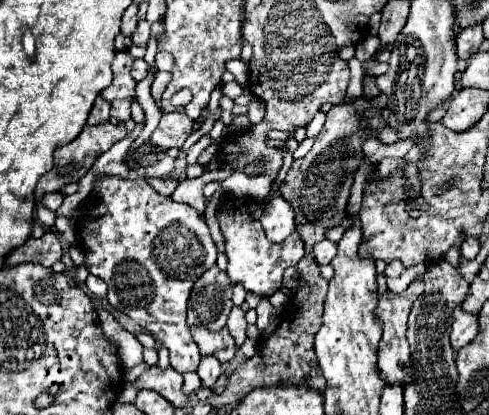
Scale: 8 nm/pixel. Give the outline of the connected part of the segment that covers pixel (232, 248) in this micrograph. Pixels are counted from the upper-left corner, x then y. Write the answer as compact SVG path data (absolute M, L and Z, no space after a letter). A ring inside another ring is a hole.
M251 196L230 198L221 204L217 220L219 220L221 232L223 232L223 240L225 240L225 254L229 258L227 276L231 278L231 282L241 284L247 292L253 292L259 296L271 296L281 288L283 272L287 268L295 266L303 258L305 246L297 231L279 244L269 242L261 228L261 222L259 222L262 214L263 202L261 200L255 200ZM227 210L231 214L223 214Z

